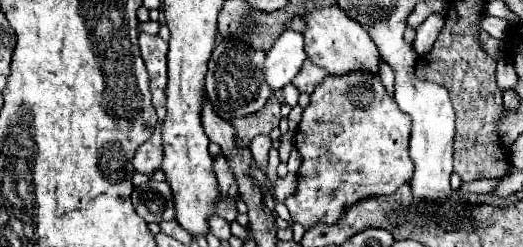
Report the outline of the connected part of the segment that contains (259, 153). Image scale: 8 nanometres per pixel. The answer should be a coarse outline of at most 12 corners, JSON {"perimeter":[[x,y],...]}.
{"perimeter":[[255,136],[249,150],[265,174],[271,138]]}

